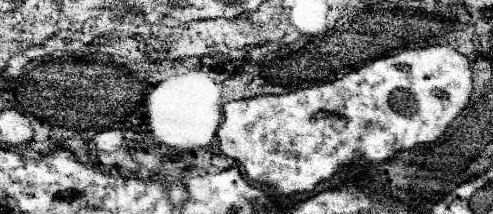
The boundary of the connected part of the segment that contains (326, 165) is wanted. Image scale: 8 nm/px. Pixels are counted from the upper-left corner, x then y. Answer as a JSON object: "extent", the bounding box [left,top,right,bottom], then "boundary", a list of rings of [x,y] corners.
{"extent":[216,45,472,197],"boundary":[[[450,45],[406,49],[398,55],[370,61],[338,81],[316,83],[286,95],[258,95],[252,99],[228,101],[216,137],[222,153],[234,157],[244,167],[248,179],[266,183],[278,195],[290,197],[296,193],[310,193],[320,181],[334,177],[340,167],[348,167],[352,162],[366,161],[364,166],[360,165],[365,171],[371,168],[371,163],[376,167],[382,161],[394,159],[400,151],[436,141],[468,105],[472,89],[470,61]]]}

